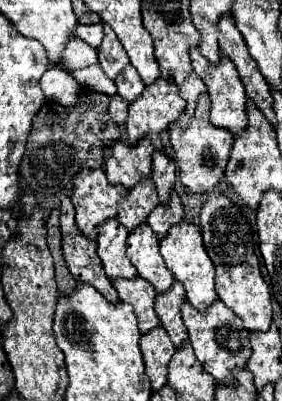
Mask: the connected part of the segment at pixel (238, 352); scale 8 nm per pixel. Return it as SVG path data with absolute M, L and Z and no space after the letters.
M185 301L181 305L181 313L183 313L183 323L189 331L189 339L191 345L195 349L195 357L199 359L199 363L203 365L203 369L215 377L215 381L219 383L231 383L233 379L233 369L241 369L245 367L249 355L251 355L251 345L249 345L249 333L243 327L243 321L231 313L231 309L227 309L223 305L223 301L215 301L211 303L211 307L207 307L205 311L197 311L189 301Z

